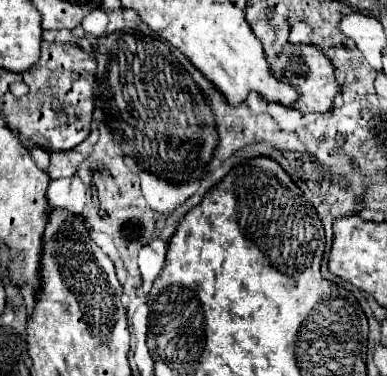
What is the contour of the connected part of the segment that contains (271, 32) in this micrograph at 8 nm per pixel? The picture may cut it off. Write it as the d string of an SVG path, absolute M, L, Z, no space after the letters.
M252 23L250 27L256 33L256 37L262 41L268 61L274 61L276 55L280 55L280 51L288 43L290 27L288 25L284 25L284 27L268 27L268 25L260 27L260 23Z

